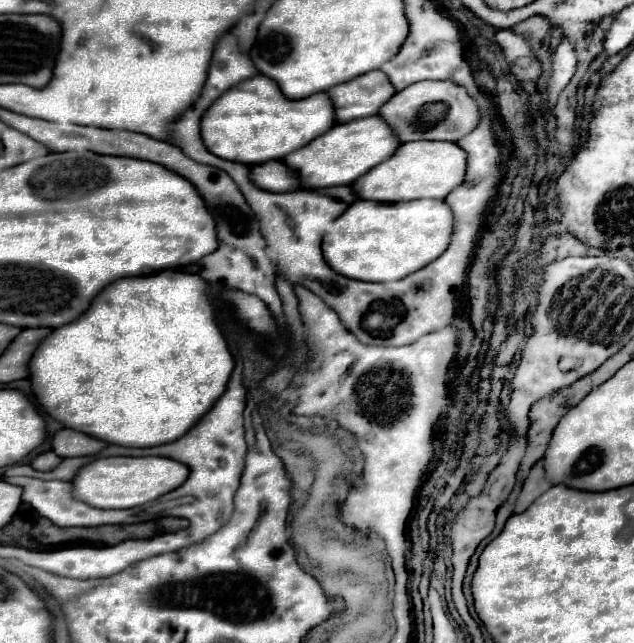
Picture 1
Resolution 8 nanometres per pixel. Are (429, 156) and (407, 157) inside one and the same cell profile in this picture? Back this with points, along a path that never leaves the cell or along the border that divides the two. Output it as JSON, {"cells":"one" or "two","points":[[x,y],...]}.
{"cells":"one","points":[[416,164]]}

